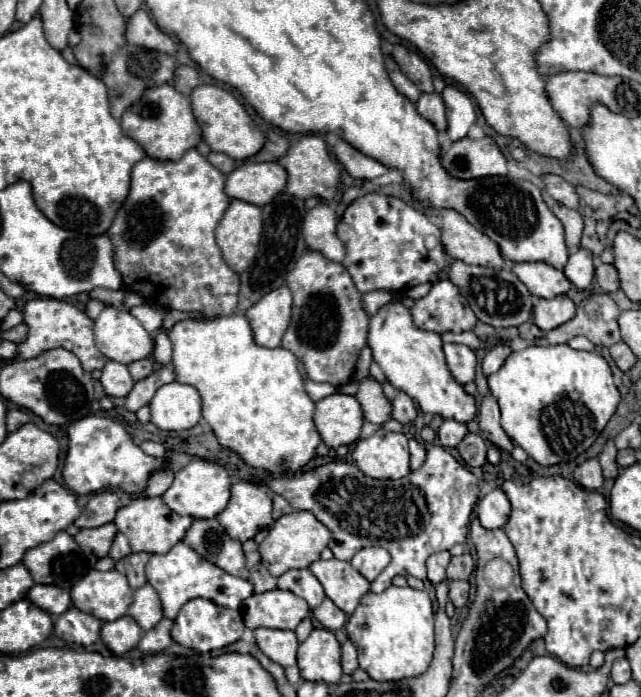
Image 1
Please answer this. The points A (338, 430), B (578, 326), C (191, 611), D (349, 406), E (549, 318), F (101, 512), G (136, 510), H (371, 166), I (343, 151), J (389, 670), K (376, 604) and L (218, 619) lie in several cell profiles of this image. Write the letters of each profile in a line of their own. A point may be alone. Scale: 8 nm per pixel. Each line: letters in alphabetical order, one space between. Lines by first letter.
A D
B
C L
E
F
G
H I
J K

